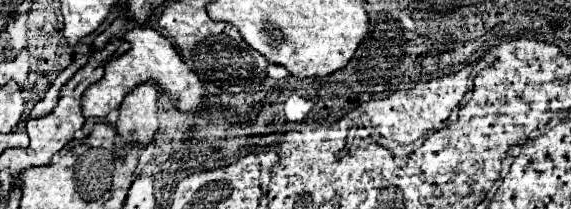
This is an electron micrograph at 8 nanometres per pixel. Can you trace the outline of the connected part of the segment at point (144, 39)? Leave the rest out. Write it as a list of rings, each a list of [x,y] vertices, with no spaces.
[[[135,26],[133,30],[129,30],[123,38],[127,44],[131,44],[131,48],[123,54],[117,54],[109,60],[109,64],[105,64],[105,76],[97,82],[91,84],[85,90],[85,96],[81,98],[81,106],[83,106],[83,116],[107,116],[113,108],[119,108],[123,98],[127,96],[127,92],[131,92],[137,84],[153,80],[163,92],[171,94],[173,104],[183,110],[183,112],[197,112],[201,110],[201,98],[207,94],[207,90],[203,88],[201,80],[195,76],[195,72],[189,70],[189,66],[181,60],[181,56],[175,52],[175,48],[171,46],[171,42],[161,36],[159,32],[155,32],[149,26]]]

